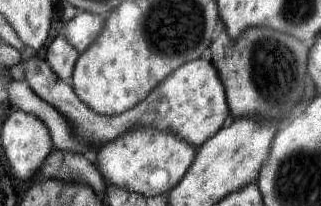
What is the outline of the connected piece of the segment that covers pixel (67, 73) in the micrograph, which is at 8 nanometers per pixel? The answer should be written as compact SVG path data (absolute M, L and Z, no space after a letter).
M61 32L49 44L46 61L59 79L63 78L63 81L69 83L79 56L78 49Z

